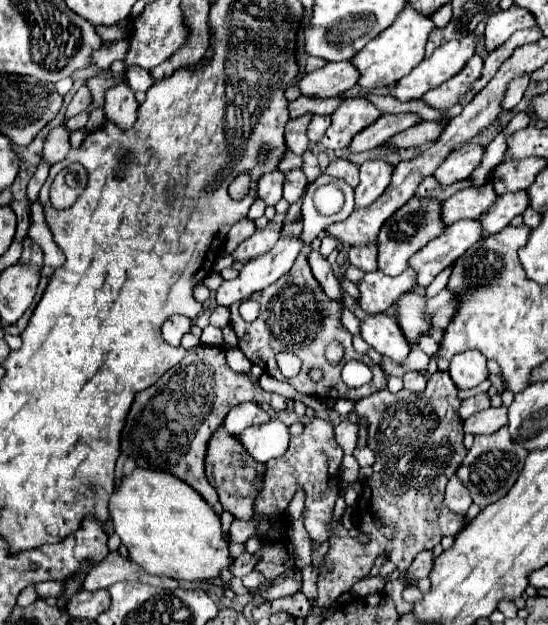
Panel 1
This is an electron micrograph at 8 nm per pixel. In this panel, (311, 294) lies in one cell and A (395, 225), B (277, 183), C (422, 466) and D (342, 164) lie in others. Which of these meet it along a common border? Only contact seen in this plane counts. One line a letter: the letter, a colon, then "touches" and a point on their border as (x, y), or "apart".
A: apart
B: apart
C: touches (371, 393)
D: apart

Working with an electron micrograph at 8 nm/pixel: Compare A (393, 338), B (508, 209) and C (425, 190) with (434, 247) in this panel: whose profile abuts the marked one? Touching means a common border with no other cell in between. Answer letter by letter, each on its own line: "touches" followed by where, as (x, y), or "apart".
A: apart
B: touches (481, 227)
C: apart

